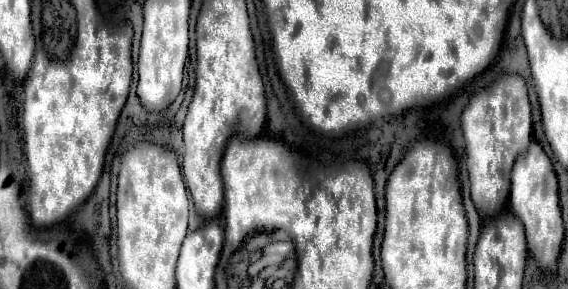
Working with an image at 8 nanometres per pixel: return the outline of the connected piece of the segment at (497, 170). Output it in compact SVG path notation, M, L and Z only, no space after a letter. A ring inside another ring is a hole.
M507 73L485 87L485 91L475 93L461 115L461 127L473 203L481 217L497 215L505 209L505 201L509 197L515 157L525 153L531 141L531 103L523 77Z

